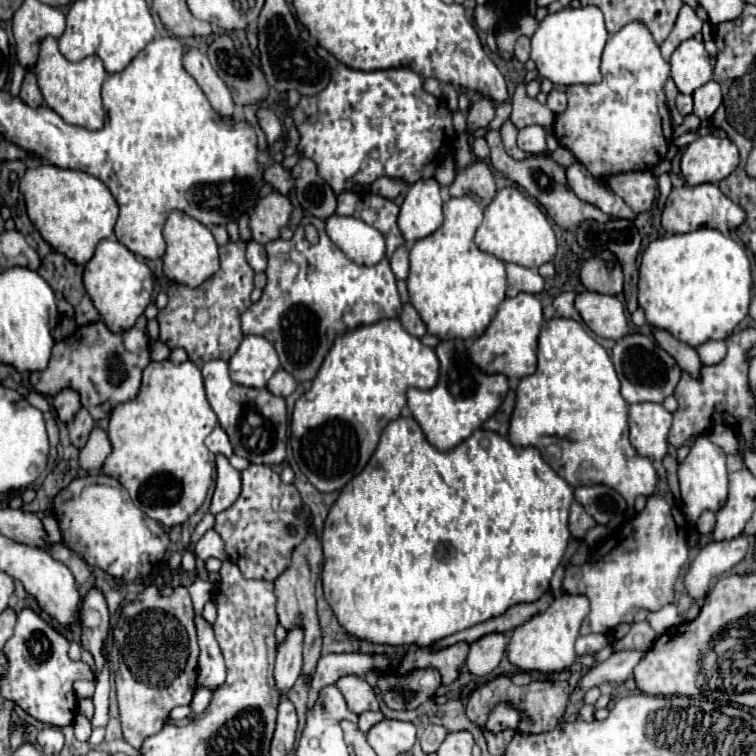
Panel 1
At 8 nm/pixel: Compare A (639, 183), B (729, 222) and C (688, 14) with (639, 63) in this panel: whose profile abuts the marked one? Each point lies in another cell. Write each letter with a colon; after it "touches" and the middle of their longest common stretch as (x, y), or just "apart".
A: touches (627, 172)
B: apart
C: touches (662, 54)

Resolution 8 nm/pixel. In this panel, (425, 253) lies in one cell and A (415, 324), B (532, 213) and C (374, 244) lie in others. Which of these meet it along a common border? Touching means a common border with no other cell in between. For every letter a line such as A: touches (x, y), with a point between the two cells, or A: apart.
A: touches (420, 316)
B: touches (483, 250)
C: apart

